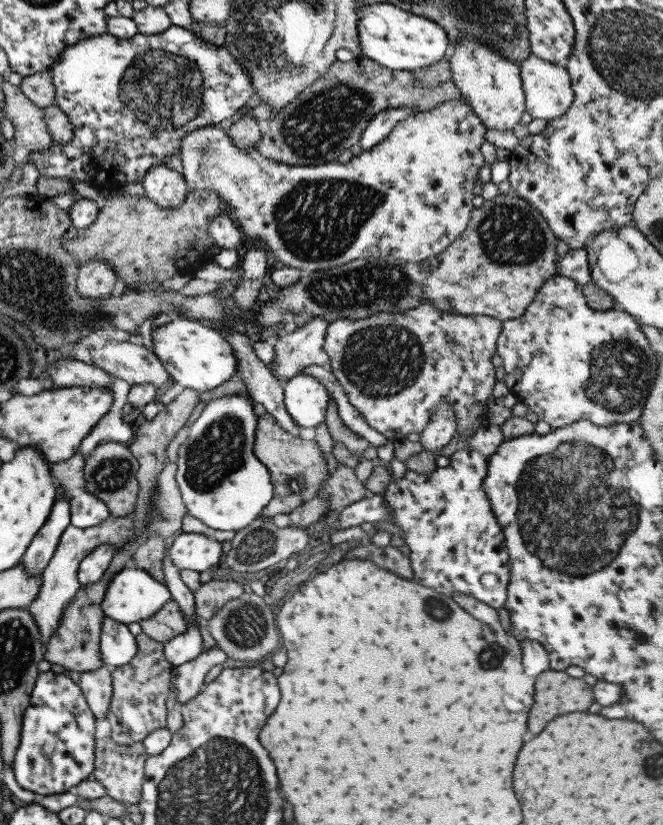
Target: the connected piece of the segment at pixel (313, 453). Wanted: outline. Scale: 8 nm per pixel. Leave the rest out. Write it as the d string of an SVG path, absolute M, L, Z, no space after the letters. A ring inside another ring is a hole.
M268 413L257 420L253 451L270 471L272 480L273 497L262 511L262 516L267 519L276 514L288 514L307 500L312 500L330 476L326 459L315 439L305 440L300 436L292 436Z

